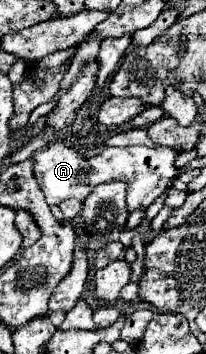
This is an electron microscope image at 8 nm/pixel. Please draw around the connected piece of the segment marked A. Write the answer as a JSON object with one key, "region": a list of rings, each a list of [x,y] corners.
{"region":[[[51,142],[47,148],[39,150],[33,160],[35,160],[35,178],[47,198],[49,206],[57,206],[65,200],[79,200],[83,202],[93,188],[105,182],[121,180],[127,184],[127,210],[145,210],[149,208],[175,180],[177,176],[177,162],[179,152],[169,146],[129,146],[129,148],[105,148],[101,154],[85,158],[77,154],[77,150]]]}

